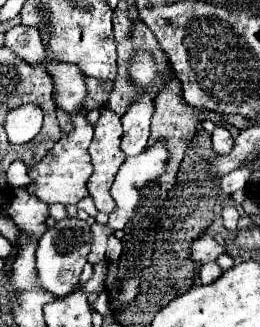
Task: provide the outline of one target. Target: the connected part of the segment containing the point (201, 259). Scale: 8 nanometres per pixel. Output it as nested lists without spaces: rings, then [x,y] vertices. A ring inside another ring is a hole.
[[[202,233],[198,235],[196,239],[192,239],[190,243],[190,255],[196,263],[206,263],[206,261],[212,261],[216,259],[220,253],[224,253],[226,249],[222,245],[218,245],[208,233]]]

